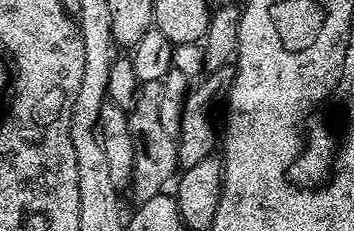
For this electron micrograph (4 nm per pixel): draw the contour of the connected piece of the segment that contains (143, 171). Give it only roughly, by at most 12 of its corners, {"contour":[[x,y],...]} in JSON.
{"contour":[[142,83],[128,112],[134,204],[162,194],[179,169],[159,125],[160,83]]}

